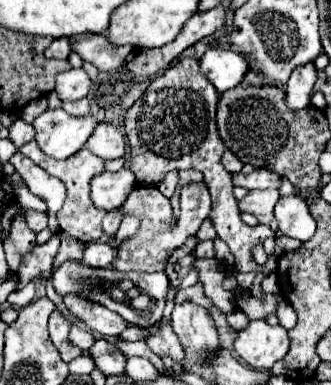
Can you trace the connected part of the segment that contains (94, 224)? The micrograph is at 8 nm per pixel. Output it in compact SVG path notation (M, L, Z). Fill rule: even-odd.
M34 140L28 142L28 158L34 160L34 162L36 162L42 170L46 170L50 176L60 178L60 180L66 184L66 188L68 188L66 202L64 202L64 206L62 206L62 208L58 210L58 214L56 214L56 216L58 216L60 230L66 232L66 234L70 234L72 238L84 242L84 244L90 244L90 242L100 240L100 238L104 236L100 224L102 224L102 218L104 218L106 212L104 212L104 210L98 210L98 208L92 204L88 192L90 192L90 178L96 176L96 174L100 174L100 172L104 170L104 160L98 158L98 156L94 156L88 148L78 150L76 154L72 154L72 158L54 160L54 158L48 158L48 156L38 148L38 144L36 144ZM30 146L36 146L36 150L30 148Z

